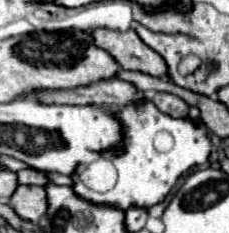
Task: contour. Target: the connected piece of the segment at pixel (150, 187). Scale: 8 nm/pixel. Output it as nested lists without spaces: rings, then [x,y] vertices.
[[[149,100],[141,102],[139,108],[127,106],[121,112],[117,112],[119,120],[125,126],[125,154],[115,156],[113,152],[107,152],[107,158],[117,168],[117,182],[109,192],[95,194],[79,180],[79,170],[73,174],[75,180],[75,192],[91,200],[95,204],[113,204],[119,210],[127,210],[131,206],[151,208],[159,204],[179,182],[183,174],[187,174],[193,166],[199,166],[207,162],[211,154],[211,134],[207,126],[195,124],[189,116],[187,118],[173,118],[169,114],[163,114],[157,110],[157,106]]]

